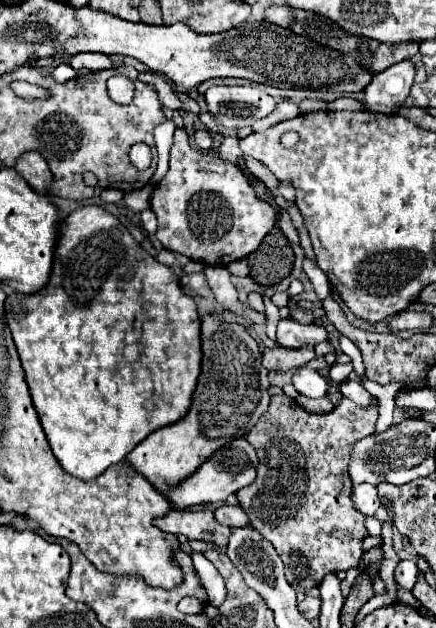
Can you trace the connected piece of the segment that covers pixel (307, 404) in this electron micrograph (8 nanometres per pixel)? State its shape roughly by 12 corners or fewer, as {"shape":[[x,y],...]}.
{"shape":[[299,395],[297,403],[311,413],[327,413],[327,397],[309,399]]}

